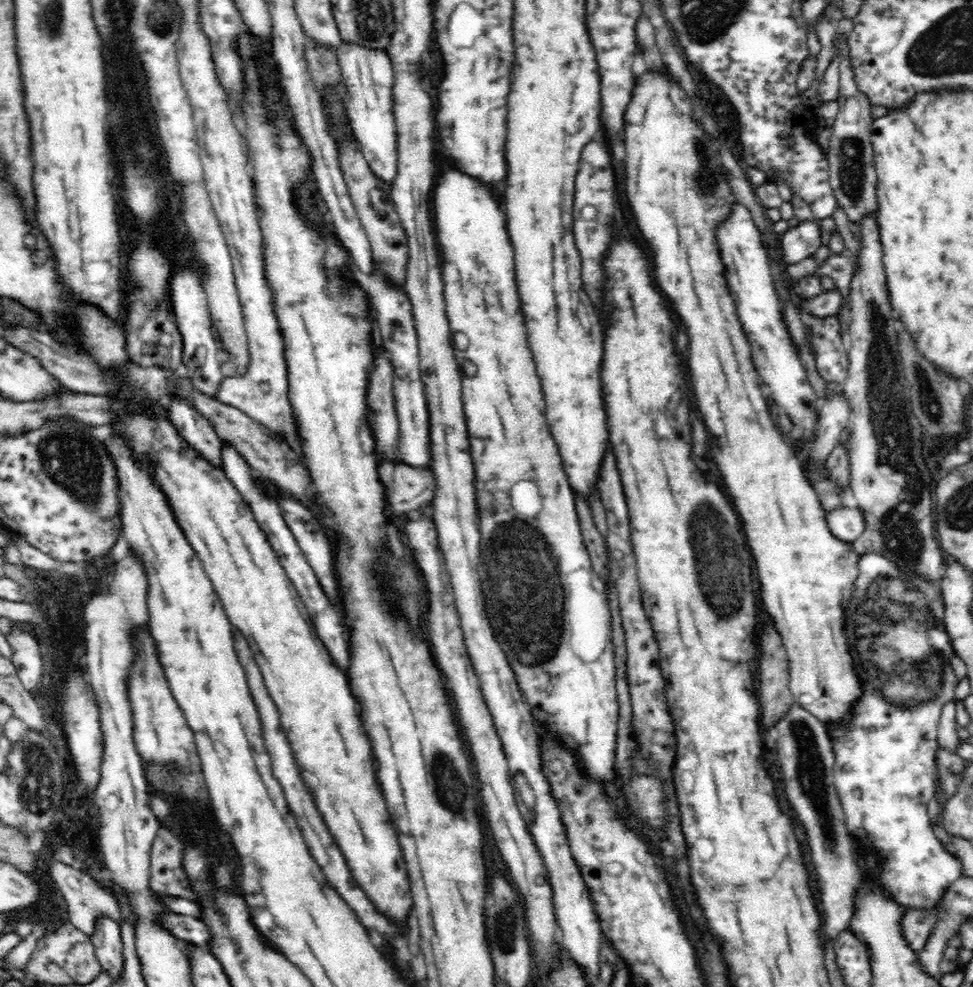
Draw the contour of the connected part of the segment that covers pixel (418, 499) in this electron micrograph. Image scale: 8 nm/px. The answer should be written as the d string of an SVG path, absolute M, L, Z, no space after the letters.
M404 463L395 466L394 489L386 491L387 516L415 514L420 508L433 504L436 477L430 468L414 468Z

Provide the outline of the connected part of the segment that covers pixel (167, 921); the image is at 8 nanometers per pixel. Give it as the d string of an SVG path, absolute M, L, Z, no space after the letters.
M171 911L160 912L159 924L160 927L167 928L172 936L192 945L206 947L212 940L208 926L204 925L204 921L190 915L176 914Z

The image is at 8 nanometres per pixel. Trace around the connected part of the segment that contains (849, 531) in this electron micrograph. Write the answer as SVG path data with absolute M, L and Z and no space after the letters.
M840 506L832 511L826 511L825 519L833 536L844 543L854 543L861 536L865 526L859 508Z

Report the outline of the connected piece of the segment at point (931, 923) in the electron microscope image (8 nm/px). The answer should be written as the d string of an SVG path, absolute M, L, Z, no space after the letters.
M940 896L940 900L932 906L932 908L908 908L904 913L904 916L901 920L901 929L903 937L907 942L907 945L919 953L928 942L929 936L932 934L932 931L937 927L939 920L941 919L941 914L943 913L943 908L941 902L943 901L943 896Z

